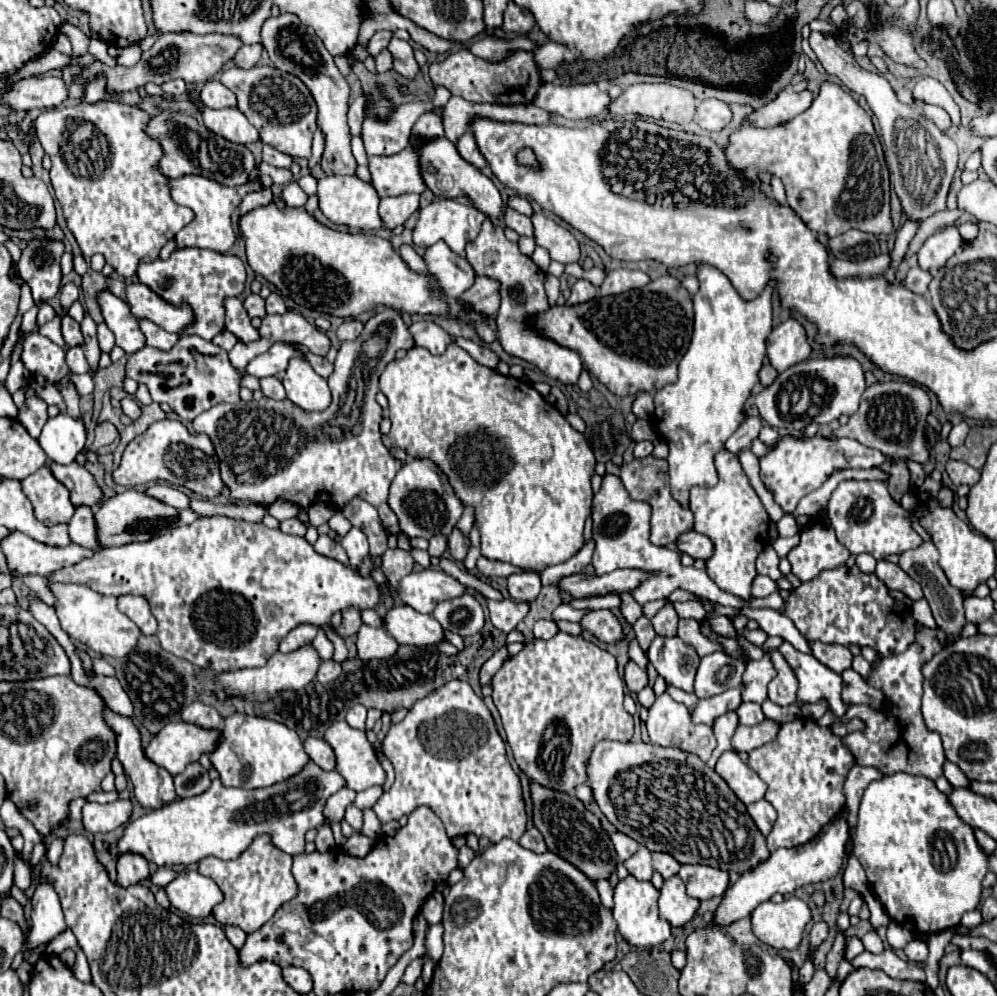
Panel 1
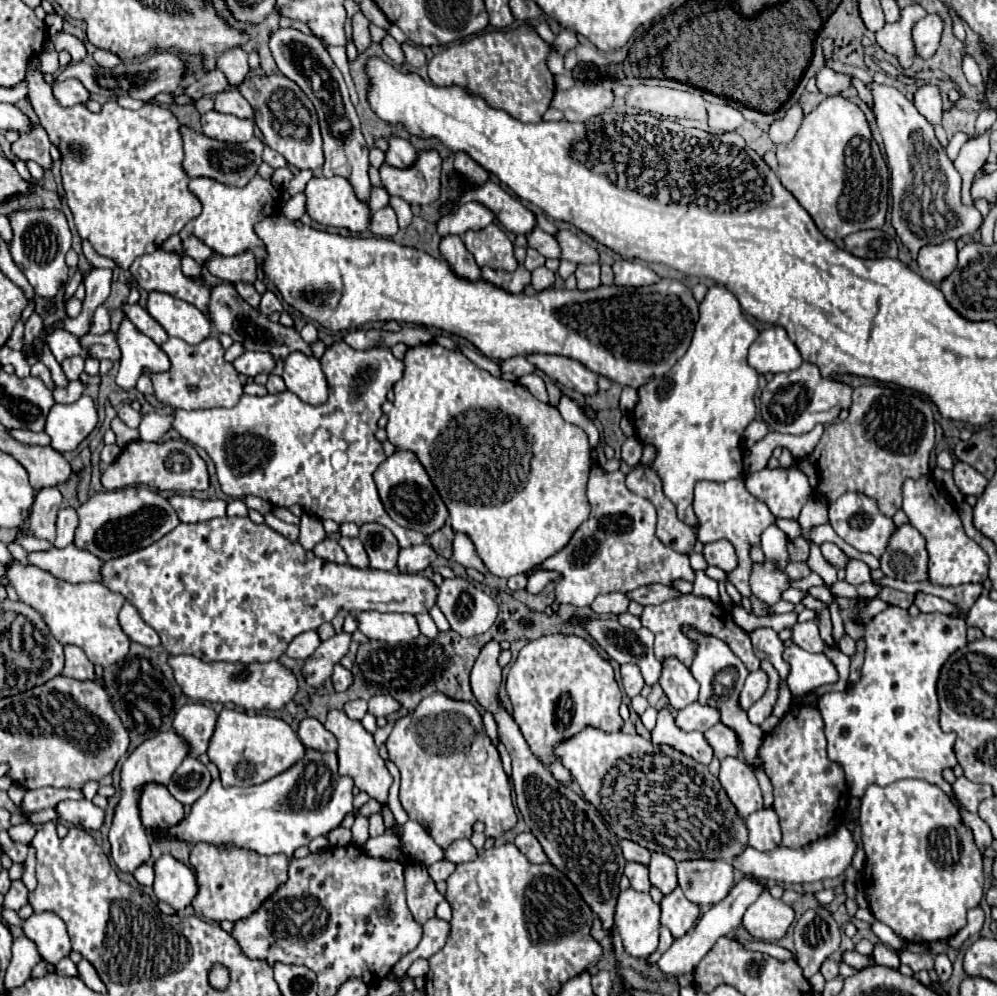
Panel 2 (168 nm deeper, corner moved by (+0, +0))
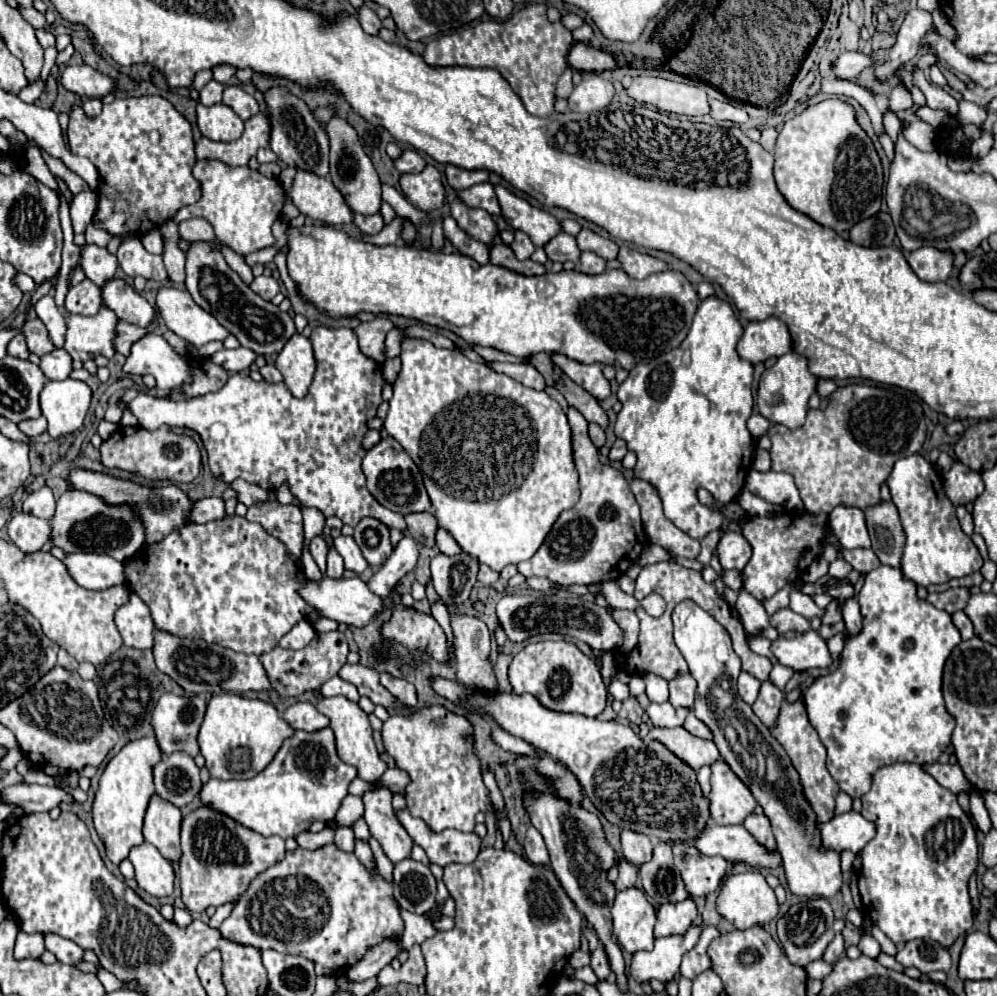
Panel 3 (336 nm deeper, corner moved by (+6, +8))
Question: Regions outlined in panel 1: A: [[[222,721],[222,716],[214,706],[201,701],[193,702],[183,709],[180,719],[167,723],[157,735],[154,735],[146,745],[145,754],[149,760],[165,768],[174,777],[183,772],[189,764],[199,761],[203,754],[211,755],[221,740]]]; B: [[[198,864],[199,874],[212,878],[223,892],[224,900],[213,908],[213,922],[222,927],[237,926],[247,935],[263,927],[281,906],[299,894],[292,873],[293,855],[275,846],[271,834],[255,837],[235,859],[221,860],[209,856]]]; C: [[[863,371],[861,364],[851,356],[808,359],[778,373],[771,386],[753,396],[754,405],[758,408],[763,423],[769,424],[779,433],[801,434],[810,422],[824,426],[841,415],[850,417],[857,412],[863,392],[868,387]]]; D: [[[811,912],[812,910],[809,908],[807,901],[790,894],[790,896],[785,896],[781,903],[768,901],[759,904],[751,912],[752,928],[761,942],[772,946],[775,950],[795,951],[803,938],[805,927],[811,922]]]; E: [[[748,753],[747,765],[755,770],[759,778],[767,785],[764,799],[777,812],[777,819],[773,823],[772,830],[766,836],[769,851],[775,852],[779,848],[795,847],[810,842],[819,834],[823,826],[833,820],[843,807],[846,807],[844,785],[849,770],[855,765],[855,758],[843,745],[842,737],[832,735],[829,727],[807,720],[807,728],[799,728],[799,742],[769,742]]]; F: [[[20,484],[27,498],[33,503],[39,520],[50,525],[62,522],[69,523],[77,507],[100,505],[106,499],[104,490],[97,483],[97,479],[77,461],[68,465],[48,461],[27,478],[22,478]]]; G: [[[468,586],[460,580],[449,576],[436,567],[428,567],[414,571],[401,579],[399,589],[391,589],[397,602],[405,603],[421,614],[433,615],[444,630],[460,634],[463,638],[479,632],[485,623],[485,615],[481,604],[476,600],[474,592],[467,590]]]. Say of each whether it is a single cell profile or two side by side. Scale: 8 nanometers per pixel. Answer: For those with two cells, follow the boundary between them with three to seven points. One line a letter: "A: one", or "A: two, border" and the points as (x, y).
A: two, border (180, 719), (197, 723), (204, 727), (221, 727)
B: one
C: one
D: one
E: one
F: two, border (48, 462), (50, 470), (66, 487), (69, 492), (70, 502), (76, 508)
G: two, border (468, 592), (440, 601), (433, 608), (432, 614)

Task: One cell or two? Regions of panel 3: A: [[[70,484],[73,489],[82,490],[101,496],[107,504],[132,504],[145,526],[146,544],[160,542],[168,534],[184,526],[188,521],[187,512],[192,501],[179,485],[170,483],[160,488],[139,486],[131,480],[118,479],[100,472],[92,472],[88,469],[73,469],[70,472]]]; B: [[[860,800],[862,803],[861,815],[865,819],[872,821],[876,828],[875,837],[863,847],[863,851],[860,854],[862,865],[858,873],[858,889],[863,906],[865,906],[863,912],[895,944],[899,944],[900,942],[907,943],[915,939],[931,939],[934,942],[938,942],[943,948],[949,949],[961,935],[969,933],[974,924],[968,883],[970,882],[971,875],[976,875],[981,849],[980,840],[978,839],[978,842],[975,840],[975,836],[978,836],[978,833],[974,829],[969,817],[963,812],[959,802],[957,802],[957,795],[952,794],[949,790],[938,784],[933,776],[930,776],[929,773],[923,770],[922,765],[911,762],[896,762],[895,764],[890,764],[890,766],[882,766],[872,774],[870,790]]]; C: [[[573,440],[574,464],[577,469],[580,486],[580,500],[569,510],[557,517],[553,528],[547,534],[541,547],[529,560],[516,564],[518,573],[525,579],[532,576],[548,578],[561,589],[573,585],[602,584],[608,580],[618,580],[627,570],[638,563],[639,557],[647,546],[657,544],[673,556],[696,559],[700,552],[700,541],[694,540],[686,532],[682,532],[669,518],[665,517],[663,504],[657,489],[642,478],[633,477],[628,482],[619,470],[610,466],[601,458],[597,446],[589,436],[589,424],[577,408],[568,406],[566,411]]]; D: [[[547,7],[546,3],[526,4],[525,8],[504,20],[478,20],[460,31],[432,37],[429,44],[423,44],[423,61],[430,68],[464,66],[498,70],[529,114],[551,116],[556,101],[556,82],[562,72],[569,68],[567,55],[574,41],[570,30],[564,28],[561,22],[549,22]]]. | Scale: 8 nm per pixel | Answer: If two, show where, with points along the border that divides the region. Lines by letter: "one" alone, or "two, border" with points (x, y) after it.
A: one
B: one
C: two, border (628, 482), (629, 489), (640, 508), (642, 528), (649, 543)
D: one

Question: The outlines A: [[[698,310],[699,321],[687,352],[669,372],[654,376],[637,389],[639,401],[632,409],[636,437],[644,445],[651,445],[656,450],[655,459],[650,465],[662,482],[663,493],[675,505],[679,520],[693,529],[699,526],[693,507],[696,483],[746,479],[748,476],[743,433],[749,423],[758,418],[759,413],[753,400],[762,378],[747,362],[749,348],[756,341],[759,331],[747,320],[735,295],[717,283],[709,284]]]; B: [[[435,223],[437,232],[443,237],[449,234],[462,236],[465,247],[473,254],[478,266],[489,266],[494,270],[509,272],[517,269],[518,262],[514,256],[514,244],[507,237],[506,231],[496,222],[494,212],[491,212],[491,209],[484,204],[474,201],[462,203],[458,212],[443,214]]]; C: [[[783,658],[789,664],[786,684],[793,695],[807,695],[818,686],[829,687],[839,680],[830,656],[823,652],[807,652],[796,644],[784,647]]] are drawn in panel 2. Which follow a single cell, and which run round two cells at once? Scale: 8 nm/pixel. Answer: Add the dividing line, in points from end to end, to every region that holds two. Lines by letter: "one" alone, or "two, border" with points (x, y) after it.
A: one
B: two, border (495, 222), (491, 222), (481, 229), (467, 229), (461, 235)
C: one

